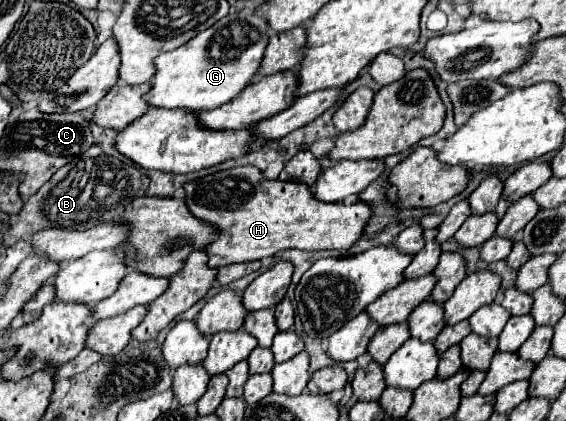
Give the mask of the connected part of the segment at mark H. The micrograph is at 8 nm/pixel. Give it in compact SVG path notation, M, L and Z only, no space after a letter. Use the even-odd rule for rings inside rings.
M254 166L208 174L188 182L184 190L190 212L220 230L220 238L206 248L210 266L214 268L234 262L262 260L284 248L346 252L356 240L362 238L362 232L372 216L372 206L368 202L322 202L314 196L308 184L268 180L264 178L264 172Z

